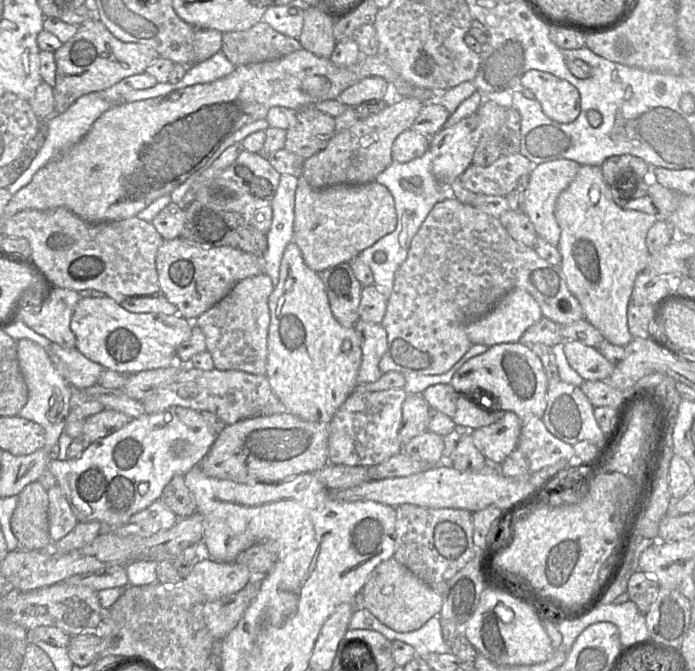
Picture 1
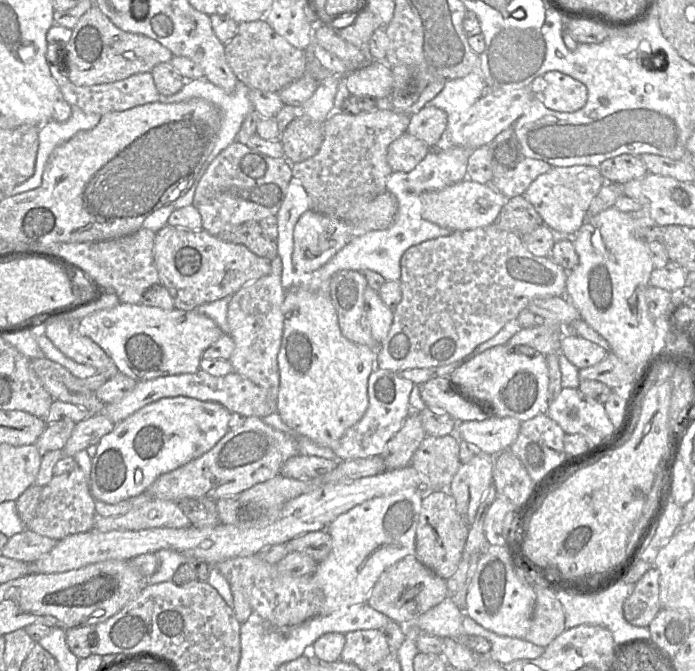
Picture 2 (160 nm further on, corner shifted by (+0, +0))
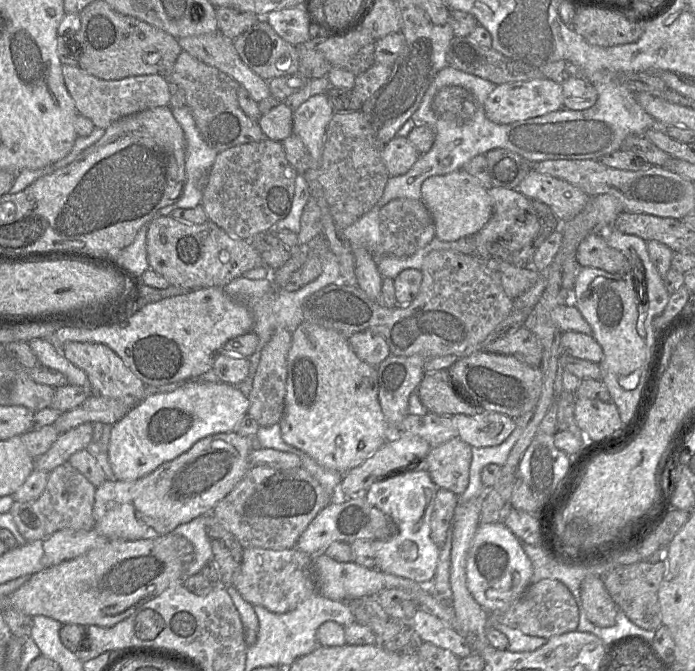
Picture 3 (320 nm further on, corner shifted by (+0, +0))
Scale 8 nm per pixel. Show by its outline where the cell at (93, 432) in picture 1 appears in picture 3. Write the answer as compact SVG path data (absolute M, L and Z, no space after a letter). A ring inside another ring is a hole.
M84 423L68 432L61 433L51 448L35 459L35 470L50 473L68 462L69 458L80 450L86 449L93 440L92 423Z

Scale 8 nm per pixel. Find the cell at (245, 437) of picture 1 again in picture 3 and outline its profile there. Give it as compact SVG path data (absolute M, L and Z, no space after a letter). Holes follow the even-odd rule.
M235 431L228 433L220 433L208 436L196 444L194 444L188 451L178 456L177 458L166 462L155 469L150 474L135 481L119 481L119 480L106 480L102 485L97 487L94 501L94 529L109 538L110 540L140 540L140 539L154 539L160 538L173 533L173 531L181 524L187 523L199 516L206 516L212 512L218 502L220 502L226 495L228 495L242 480L248 470L251 468L249 462L249 454L255 448L259 447L256 443L255 437L241 436Z

